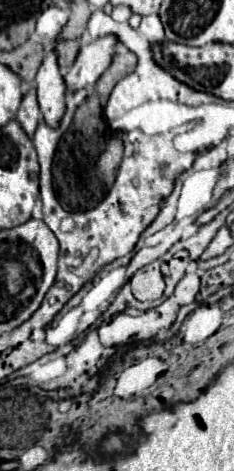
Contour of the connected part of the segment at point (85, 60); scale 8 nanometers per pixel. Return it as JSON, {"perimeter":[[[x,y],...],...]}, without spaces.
{"perimeter":[[[108,34],[102,38],[96,38],[88,46],[80,48],[80,54],[72,68],[66,74],[66,86],[68,90],[78,90],[94,84],[106,68],[112,64],[112,56],[116,52],[116,46],[120,44],[116,34]]]}

